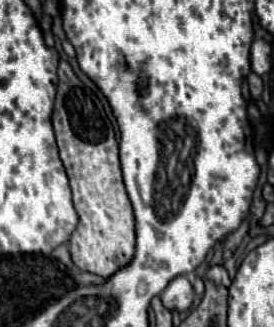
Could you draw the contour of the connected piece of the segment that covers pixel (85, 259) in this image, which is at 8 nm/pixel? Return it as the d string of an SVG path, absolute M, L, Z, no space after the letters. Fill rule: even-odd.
M60 61L58 77L60 83L52 123L60 159L70 179L74 209L80 217L80 223L70 239L70 255L82 271L110 279L118 269L126 267L132 261L136 247L134 213L122 181L116 133L102 101L98 99L98 95L90 93L90 89L84 87L84 83L74 75L68 61Z

